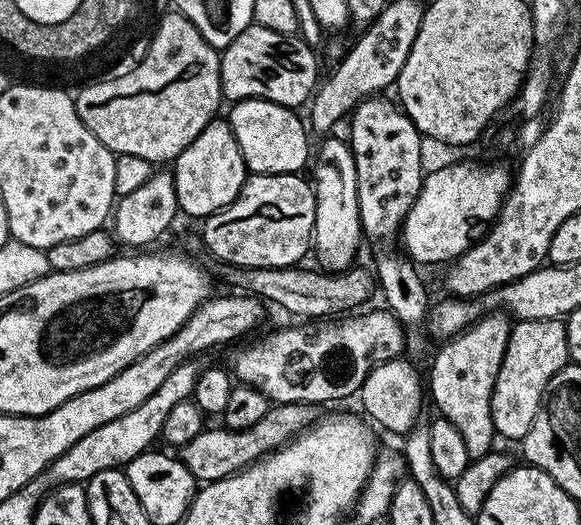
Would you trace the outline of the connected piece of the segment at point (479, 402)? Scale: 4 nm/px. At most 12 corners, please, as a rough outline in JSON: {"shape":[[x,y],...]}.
{"shape":[[484,314],[442,345],[429,396],[472,460],[496,447],[493,386],[513,324]]}

